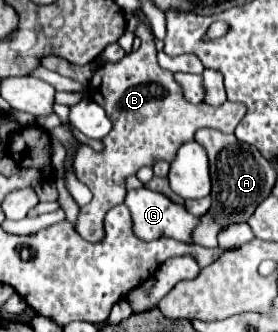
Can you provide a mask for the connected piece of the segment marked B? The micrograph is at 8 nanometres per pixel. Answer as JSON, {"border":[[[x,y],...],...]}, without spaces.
{"border":[[[139,23],[135,35],[141,39],[141,47],[125,55],[119,63],[107,63],[99,67],[87,87],[89,97],[105,107],[107,117],[113,123],[113,129],[103,139],[103,151],[91,149],[87,143],[77,147],[75,175],[91,189],[93,201],[79,211],[75,231],[91,243],[103,239],[105,213],[111,207],[123,203],[125,177],[129,173],[135,175],[139,167],[153,165],[155,159],[171,161],[179,145],[191,141],[199,127],[215,127],[223,133],[233,133],[237,123],[243,119],[243,113],[247,111],[243,103],[225,101],[221,107],[211,107],[205,103],[193,105],[185,101],[181,87],[173,79],[173,73],[159,67],[153,35],[143,23]]]}

